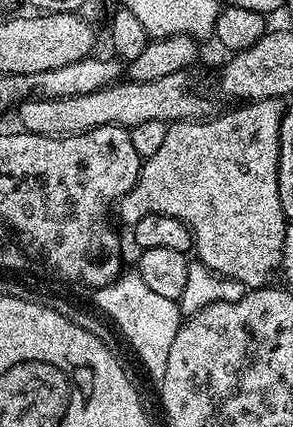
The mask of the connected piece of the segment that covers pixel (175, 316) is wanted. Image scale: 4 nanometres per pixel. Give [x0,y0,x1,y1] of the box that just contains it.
[93,269,184,381]

